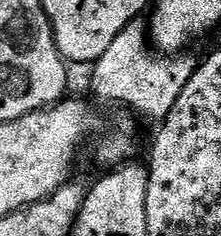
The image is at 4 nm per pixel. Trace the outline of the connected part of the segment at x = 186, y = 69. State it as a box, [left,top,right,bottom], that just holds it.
[90,20,195,123]

